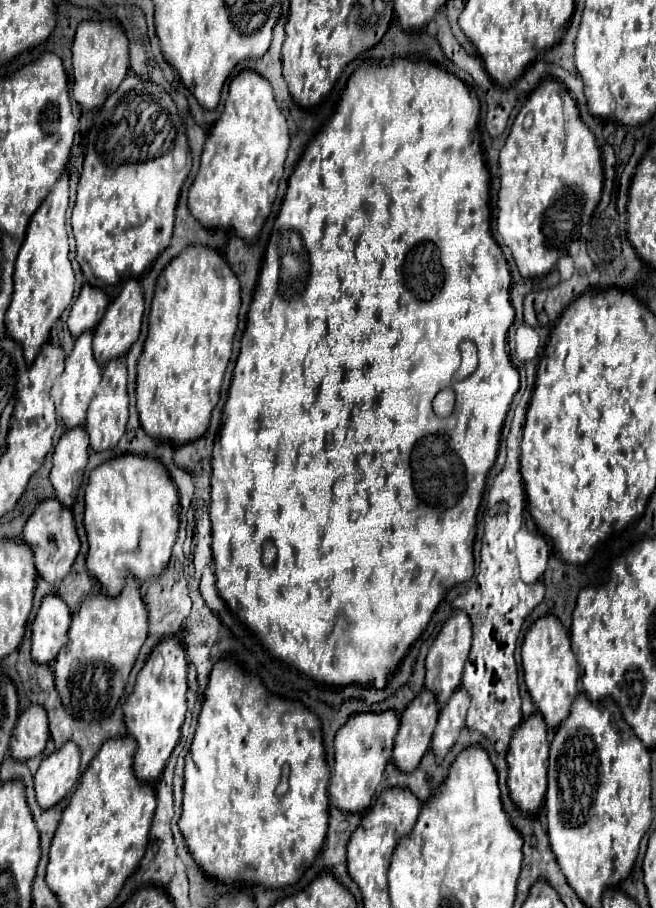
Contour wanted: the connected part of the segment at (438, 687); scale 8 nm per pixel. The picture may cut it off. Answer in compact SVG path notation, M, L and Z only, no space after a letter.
M457 610L441 628L441 632L437 634L433 646L429 648L427 660L425 660L425 668L427 668L427 676L425 676L425 688L429 692L435 694L439 708L443 708L449 700L449 696L459 688L461 684L461 676L463 676L463 666L465 660L469 656L469 648L471 648L471 620L465 612Z

